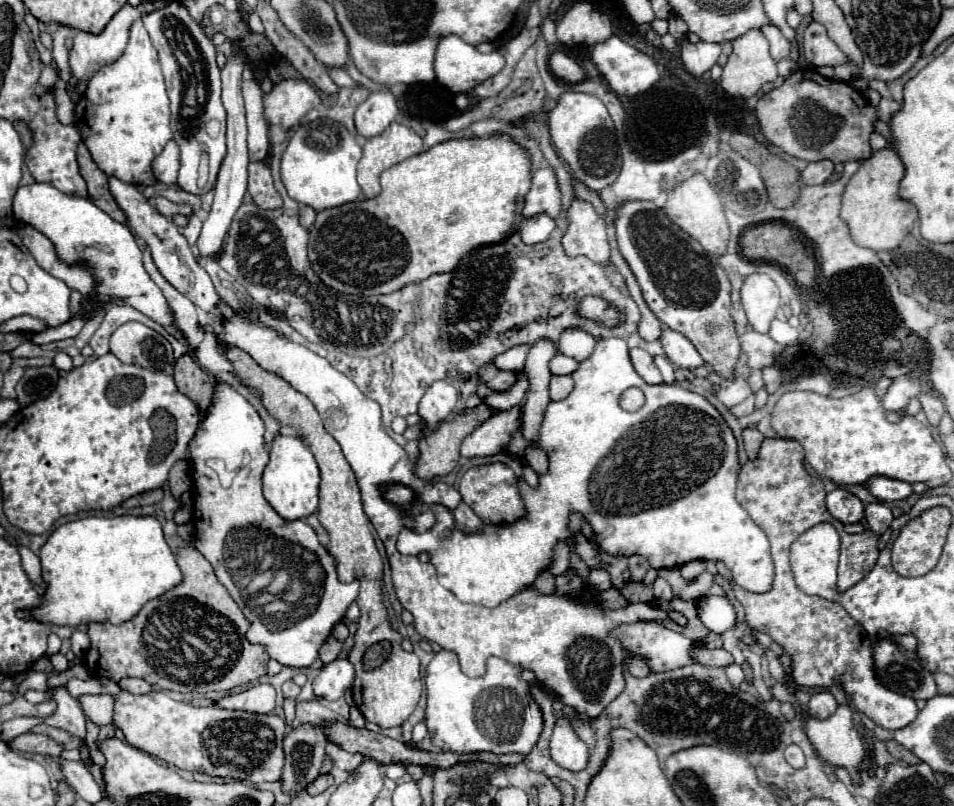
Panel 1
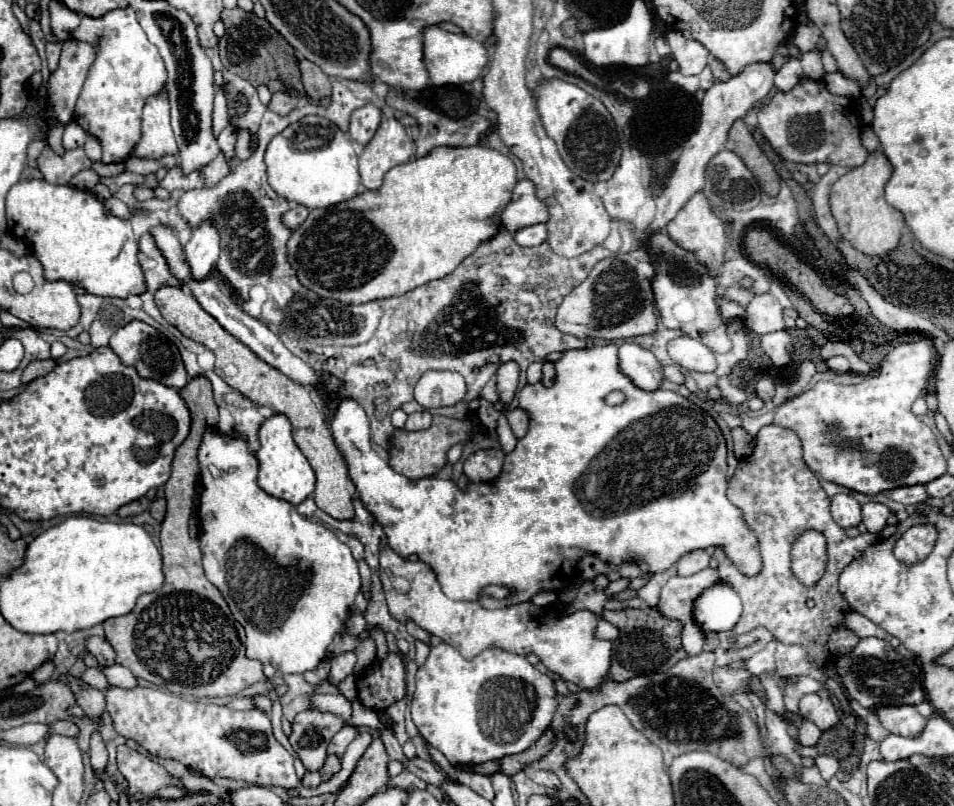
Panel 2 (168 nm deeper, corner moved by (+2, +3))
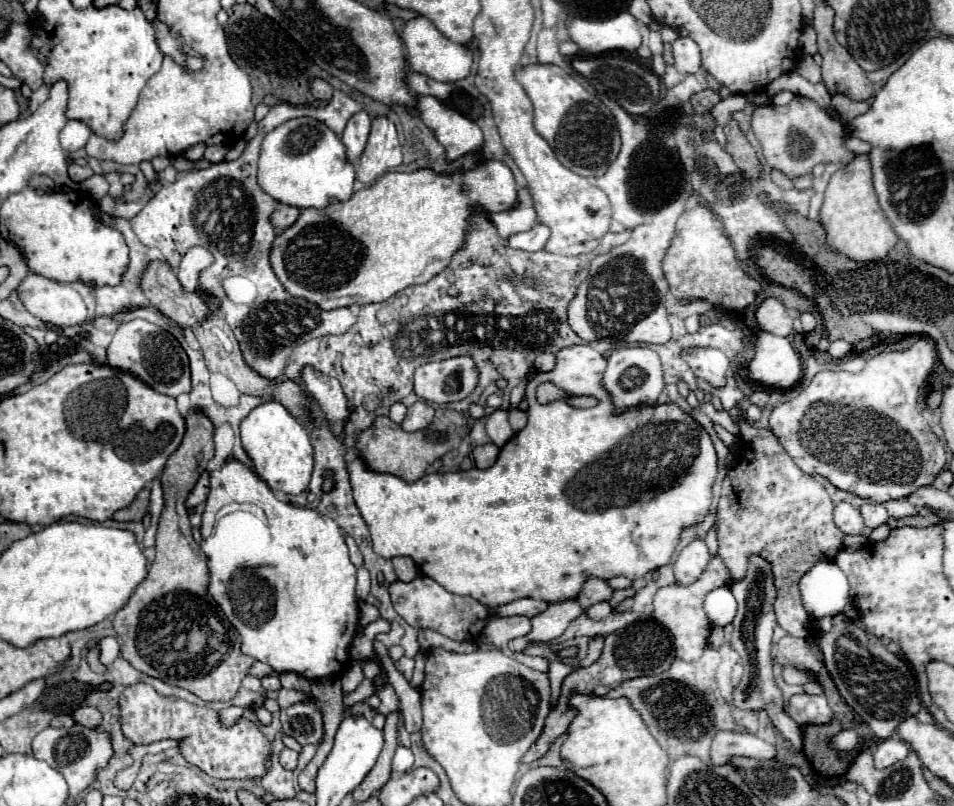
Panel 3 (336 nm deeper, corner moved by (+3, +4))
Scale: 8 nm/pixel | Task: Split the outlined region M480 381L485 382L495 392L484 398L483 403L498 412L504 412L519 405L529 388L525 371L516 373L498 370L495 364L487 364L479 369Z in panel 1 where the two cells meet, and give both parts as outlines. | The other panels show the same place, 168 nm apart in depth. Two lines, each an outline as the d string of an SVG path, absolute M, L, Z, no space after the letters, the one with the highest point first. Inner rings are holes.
M487 364L479 369L480 381L485 382L488 387L493 388L497 392L508 390L515 382L516 372L508 372L498 370L495 364Z
M525 371L516 373L515 382L511 388L503 392L495 391L491 396L484 398L483 403L498 412L504 412L519 405L525 398L529 388L529 379Z

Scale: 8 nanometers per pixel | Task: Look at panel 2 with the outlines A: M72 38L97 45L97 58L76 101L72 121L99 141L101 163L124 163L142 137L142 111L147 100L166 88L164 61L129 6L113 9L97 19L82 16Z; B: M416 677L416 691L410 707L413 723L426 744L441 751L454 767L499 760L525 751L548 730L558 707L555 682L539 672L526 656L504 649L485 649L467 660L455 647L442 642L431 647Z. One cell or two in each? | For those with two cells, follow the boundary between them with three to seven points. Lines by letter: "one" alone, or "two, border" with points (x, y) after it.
A: one
B: one

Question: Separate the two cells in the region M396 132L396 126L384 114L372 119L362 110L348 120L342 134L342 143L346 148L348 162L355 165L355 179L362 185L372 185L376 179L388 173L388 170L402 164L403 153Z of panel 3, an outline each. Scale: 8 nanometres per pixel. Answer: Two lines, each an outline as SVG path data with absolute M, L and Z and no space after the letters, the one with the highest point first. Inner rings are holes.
M362 110L354 114L344 127L342 143L346 148L347 160L353 165L357 165L362 152L364 152L371 125L371 116L365 110Z
M384 114L372 119L368 142L355 165L355 179L362 185L372 185L388 170L402 164L403 153L396 132L396 126Z

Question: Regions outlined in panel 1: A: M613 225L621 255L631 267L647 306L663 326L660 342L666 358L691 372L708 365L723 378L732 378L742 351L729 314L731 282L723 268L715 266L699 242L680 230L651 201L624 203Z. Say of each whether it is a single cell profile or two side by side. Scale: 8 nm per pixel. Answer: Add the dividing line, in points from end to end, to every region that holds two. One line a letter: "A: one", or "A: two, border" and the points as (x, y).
A: two, border (663, 327), (670, 327), (682, 333), (691, 342), (706, 364)

